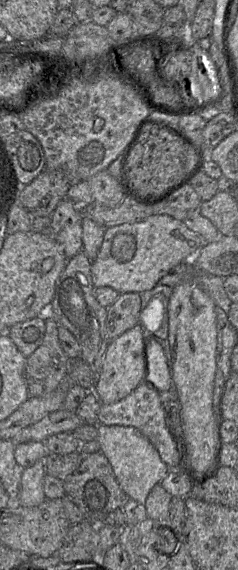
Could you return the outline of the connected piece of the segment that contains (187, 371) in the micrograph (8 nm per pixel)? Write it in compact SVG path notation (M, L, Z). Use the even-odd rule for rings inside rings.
M194 280L183 281L173 288L168 303L169 335L172 353L172 384L181 405L184 439L178 438L182 448L181 466L193 480L197 480L210 465L215 451L215 412L213 407L214 381L217 368L217 319L211 297Z

